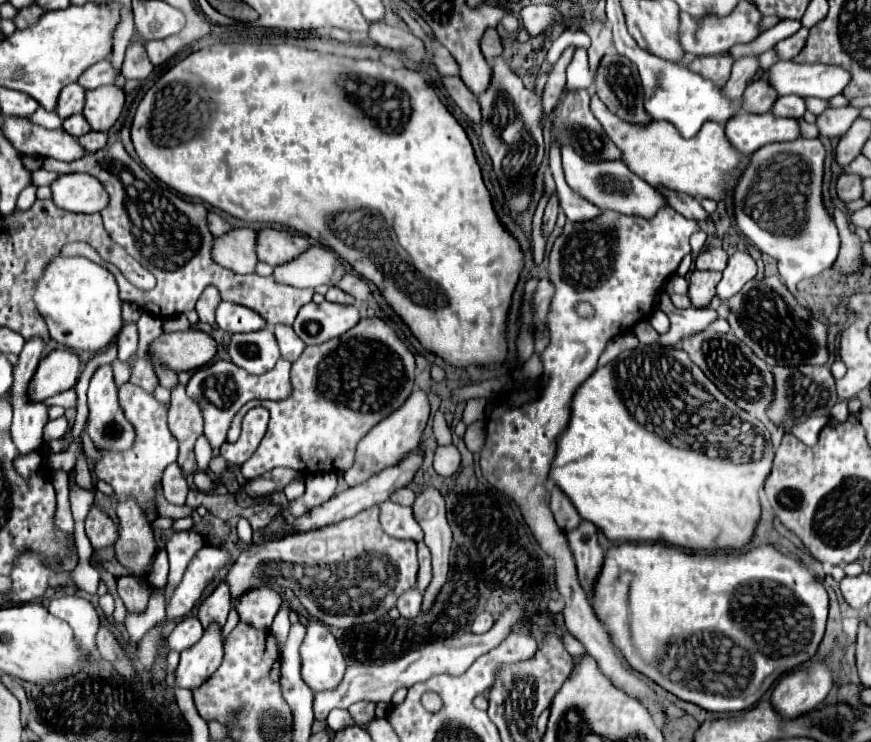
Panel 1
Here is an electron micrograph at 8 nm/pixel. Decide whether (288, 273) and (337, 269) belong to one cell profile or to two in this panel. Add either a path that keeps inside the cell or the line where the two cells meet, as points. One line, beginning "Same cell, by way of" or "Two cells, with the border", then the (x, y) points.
Same cell, by way of (330, 263)

